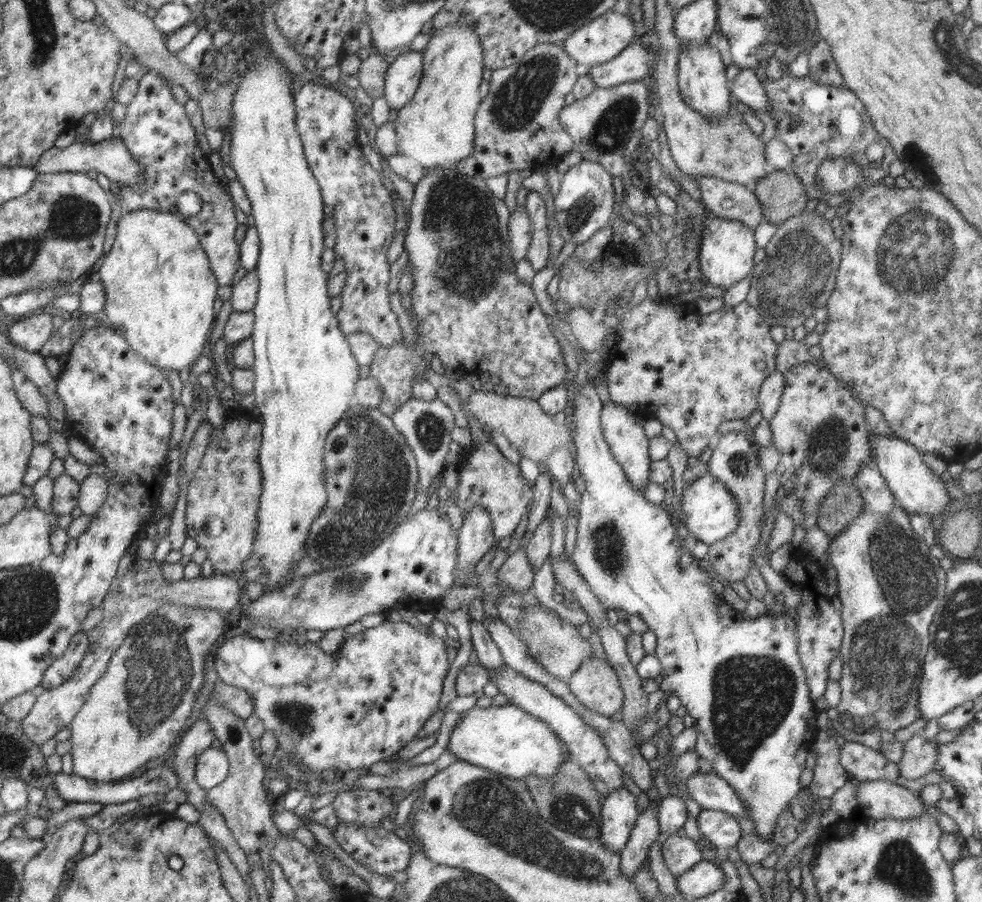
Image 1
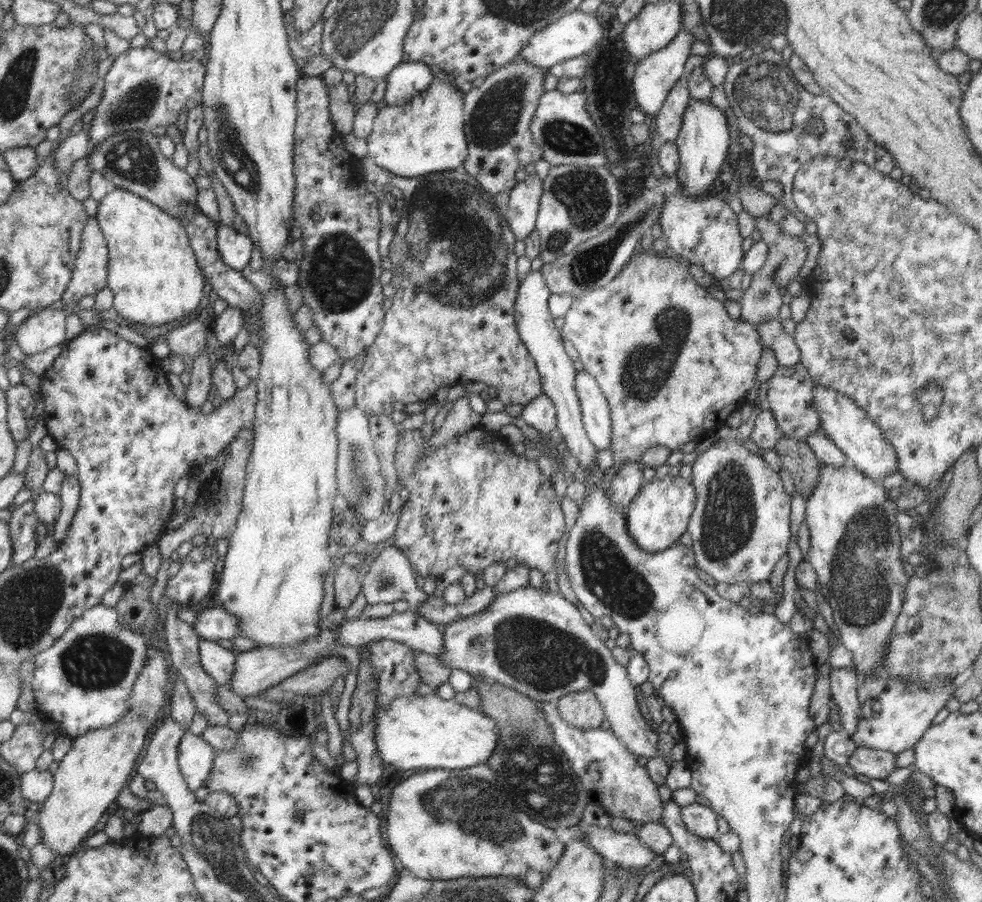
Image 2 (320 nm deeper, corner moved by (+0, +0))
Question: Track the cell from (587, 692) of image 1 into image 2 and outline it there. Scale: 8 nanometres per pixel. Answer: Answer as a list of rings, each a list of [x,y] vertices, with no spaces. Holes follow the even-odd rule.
[[[591,690],[565,694],[555,703],[559,715],[580,730],[598,728],[605,720],[602,705]]]

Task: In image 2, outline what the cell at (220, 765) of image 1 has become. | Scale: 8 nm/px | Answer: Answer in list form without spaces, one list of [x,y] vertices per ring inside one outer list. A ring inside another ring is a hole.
[[[186,730],[179,742],[178,762],[179,770],[190,792],[194,793],[199,788],[204,788],[212,765],[216,750],[200,735]]]

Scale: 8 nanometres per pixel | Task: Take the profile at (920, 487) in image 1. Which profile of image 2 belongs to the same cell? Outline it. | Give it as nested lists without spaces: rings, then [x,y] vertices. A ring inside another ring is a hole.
[[[816,385],[813,390],[815,409],[821,420],[820,433],[830,438],[834,445],[842,450],[850,464],[860,469],[872,480],[881,484],[881,480],[897,470],[896,449],[888,442],[876,423],[862,410],[852,398],[834,389]]]

